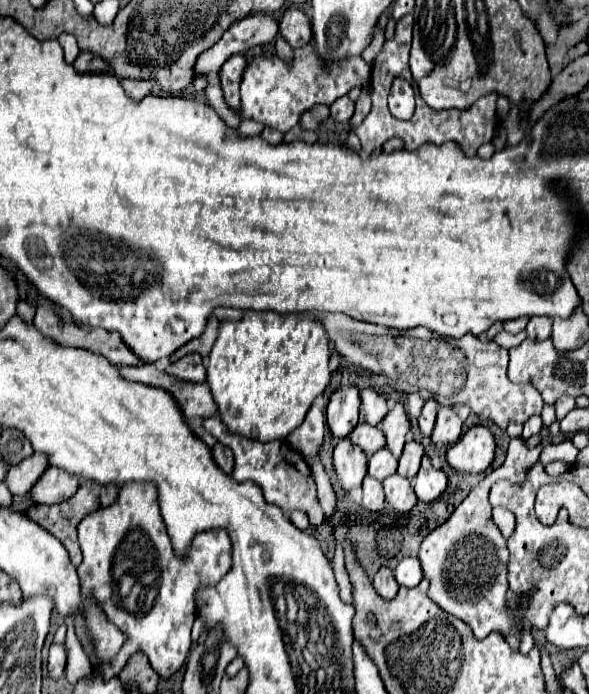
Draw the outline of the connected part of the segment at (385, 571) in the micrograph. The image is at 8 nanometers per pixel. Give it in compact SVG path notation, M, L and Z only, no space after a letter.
M382 567L376 575L374 575L374 589L380 597L384 599L394 599L398 593L398 583L394 579L394 573L388 567Z

